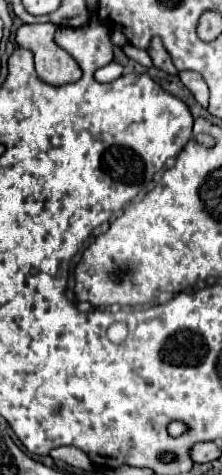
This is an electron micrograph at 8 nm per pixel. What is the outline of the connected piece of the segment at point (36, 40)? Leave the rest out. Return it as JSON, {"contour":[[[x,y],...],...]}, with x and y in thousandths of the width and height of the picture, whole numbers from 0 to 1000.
{"contour":[[[243,48],[99,53],[72,69],[72,91],[135,103],[162,120],[162,154],[225,179],[297,179],[369,162],[351,133],[243,91]]]}

